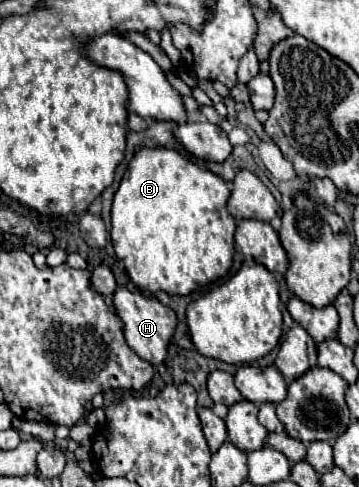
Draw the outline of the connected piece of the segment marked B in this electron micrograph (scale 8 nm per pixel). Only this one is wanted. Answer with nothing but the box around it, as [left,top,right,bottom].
[110,148,236,296]

